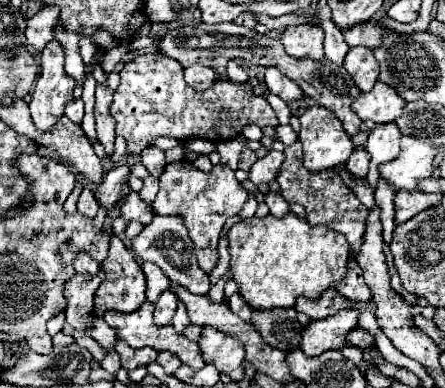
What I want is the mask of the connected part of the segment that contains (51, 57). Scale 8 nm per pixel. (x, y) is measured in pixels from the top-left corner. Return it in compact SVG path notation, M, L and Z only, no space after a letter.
M53 40L41 52L41 74L29 104L33 124L41 132L49 132L59 116L63 116L65 104L73 98L73 88L75 80L63 68L63 46Z

